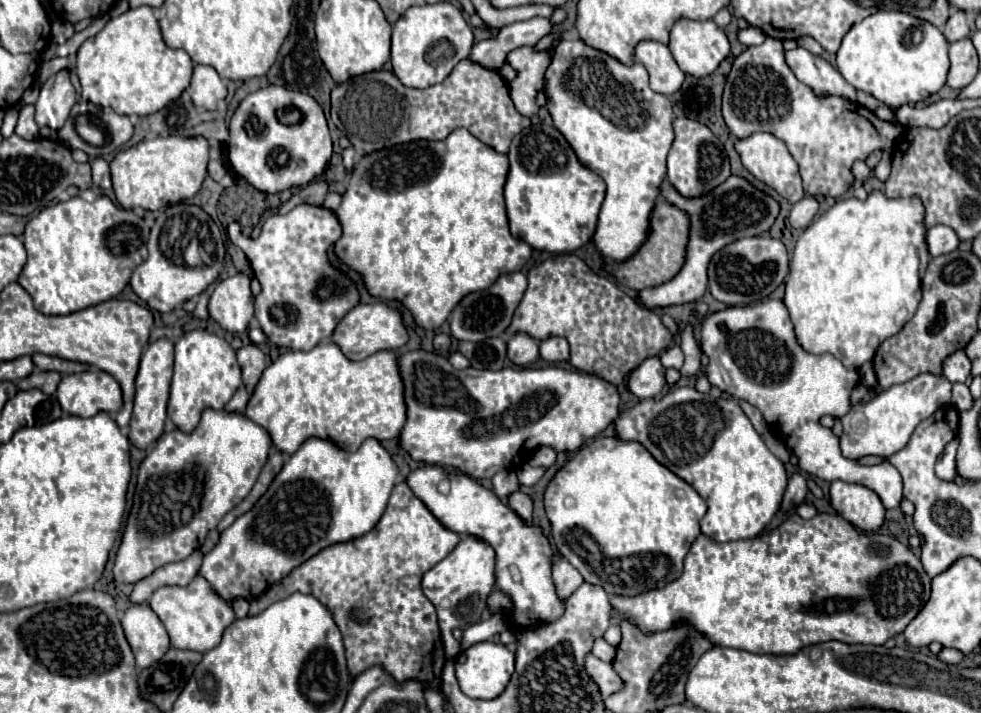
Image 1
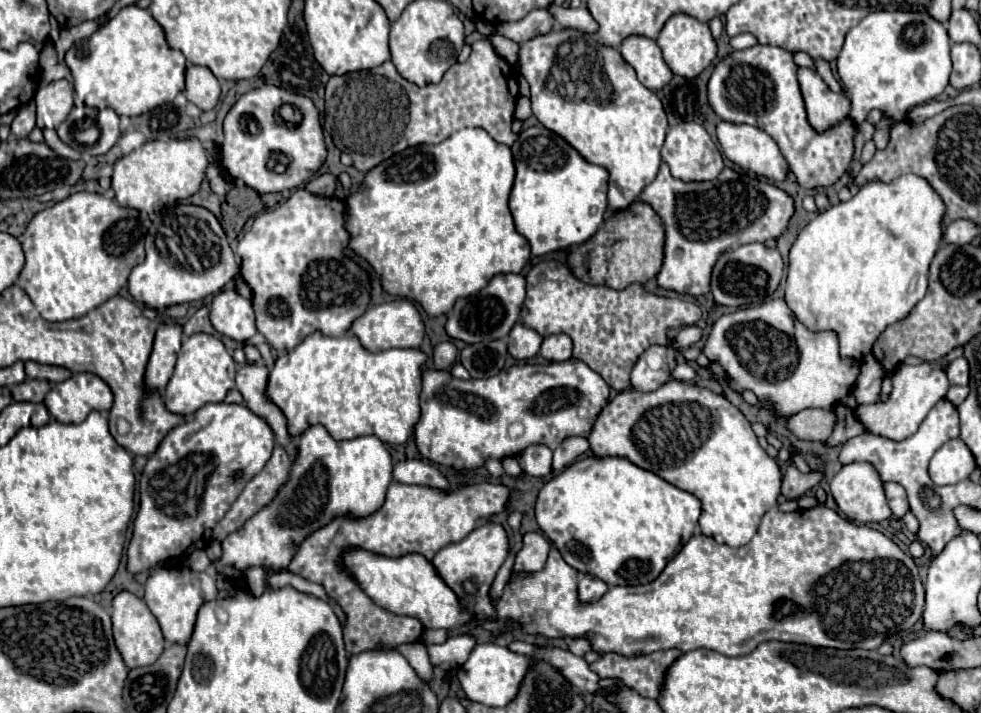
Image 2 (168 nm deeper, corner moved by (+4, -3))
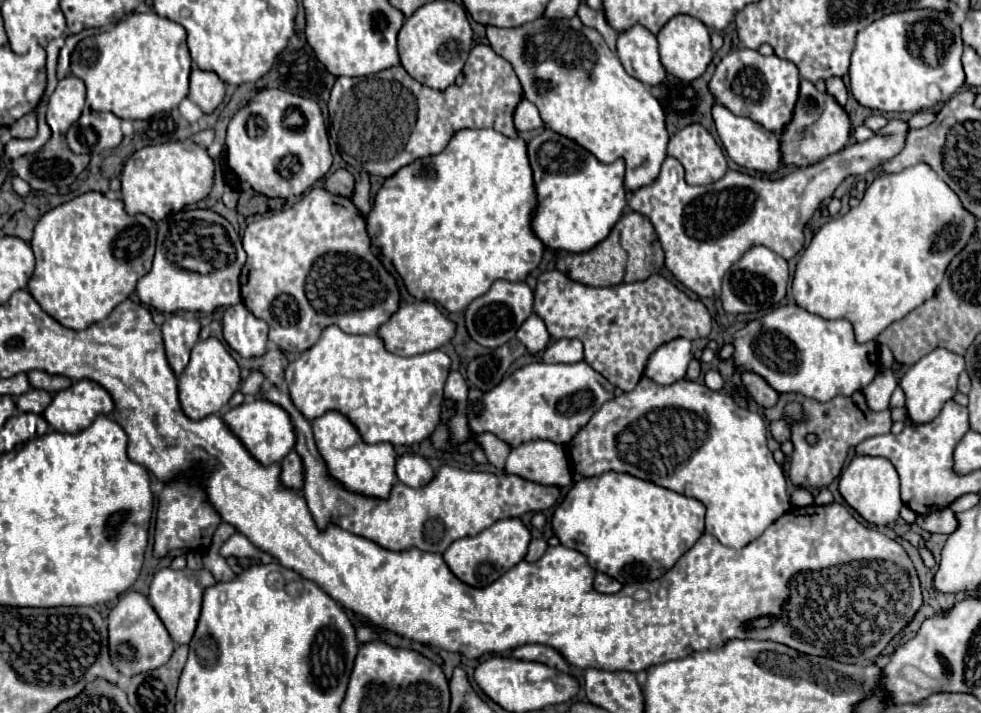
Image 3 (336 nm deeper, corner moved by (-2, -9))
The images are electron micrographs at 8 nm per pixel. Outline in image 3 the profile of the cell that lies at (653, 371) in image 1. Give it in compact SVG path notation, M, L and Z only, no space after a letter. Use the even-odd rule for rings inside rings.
M676 338L672 342L666 342L660 346L652 358L648 358L648 366L644 376L652 378L656 384L674 384L686 376L688 362L692 360L690 352L690 340Z

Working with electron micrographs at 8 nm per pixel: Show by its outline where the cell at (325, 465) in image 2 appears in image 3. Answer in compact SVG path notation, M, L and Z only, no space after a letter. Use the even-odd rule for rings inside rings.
M326 412L324 416L312 420L314 440L320 456L326 462L328 476L344 486L346 490L352 490L354 494L364 494L370 498L388 498L394 482L396 482L396 452L392 444L366 444L362 442L358 430L348 422L346 416L340 412Z

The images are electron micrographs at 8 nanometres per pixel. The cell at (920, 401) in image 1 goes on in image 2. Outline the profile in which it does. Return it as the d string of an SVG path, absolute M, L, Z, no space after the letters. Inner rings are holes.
M963 347L955 348L948 352L946 356L932 360L932 362L922 362L916 366L898 366L892 372L892 380L896 380L892 394L886 402L878 402L878 404L868 404L868 406L858 406L858 420L866 420L866 424L870 424L870 432L878 434L878 436L886 436L890 440L904 440L908 436L912 436L918 426L922 424L922 420L928 416L930 408L942 400L950 388L948 378L946 378L946 366L958 357L963 356Z

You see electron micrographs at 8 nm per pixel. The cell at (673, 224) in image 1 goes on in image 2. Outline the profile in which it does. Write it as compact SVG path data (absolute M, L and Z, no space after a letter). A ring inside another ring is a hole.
M634 200L626 210L612 212L600 230L586 242L576 246L576 250L568 252L568 266L576 274L576 278L584 282L602 280L602 284L610 288L626 288L628 284L640 282L646 284L660 272L664 254L664 226L658 214L642 200ZM584 270L584 272L580 272ZM582 274L582 276L580 276Z

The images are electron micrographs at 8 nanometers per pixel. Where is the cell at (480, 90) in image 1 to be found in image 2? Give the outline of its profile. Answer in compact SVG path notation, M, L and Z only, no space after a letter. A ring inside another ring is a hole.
M488 38L476 40L472 44L472 54L464 64L454 64L438 84L416 86L404 80L392 62L384 62L376 68L350 72L344 76L332 76L326 84L326 112L324 112L324 128L330 130L332 142L340 152L346 152L354 160L354 168L360 172L370 172L380 162L390 156L418 144L438 144L446 140L452 132L460 128L484 128L494 140L512 146L516 136L512 134L514 106L518 100L518 72L510 62L496 54L492 42Z

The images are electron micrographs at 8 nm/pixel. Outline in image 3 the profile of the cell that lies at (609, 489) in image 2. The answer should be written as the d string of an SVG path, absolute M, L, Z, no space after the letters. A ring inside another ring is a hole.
M604 472L600 476L582 478L570 488L564 500L554 508L552 532L562 546L584 554L594 570L616 578L620 584L644 584L664 576L664 572L670 570L704 534L704 504L696 498L656 486L654 482L632 478L632 474Z

